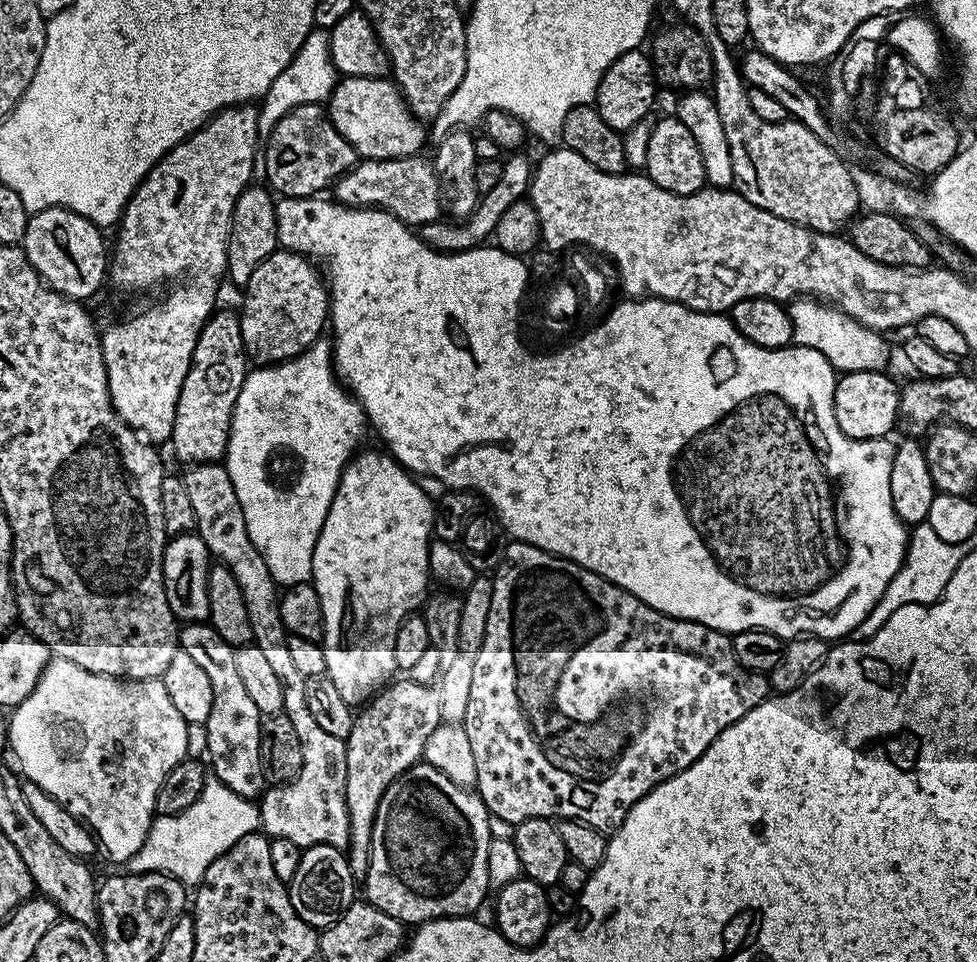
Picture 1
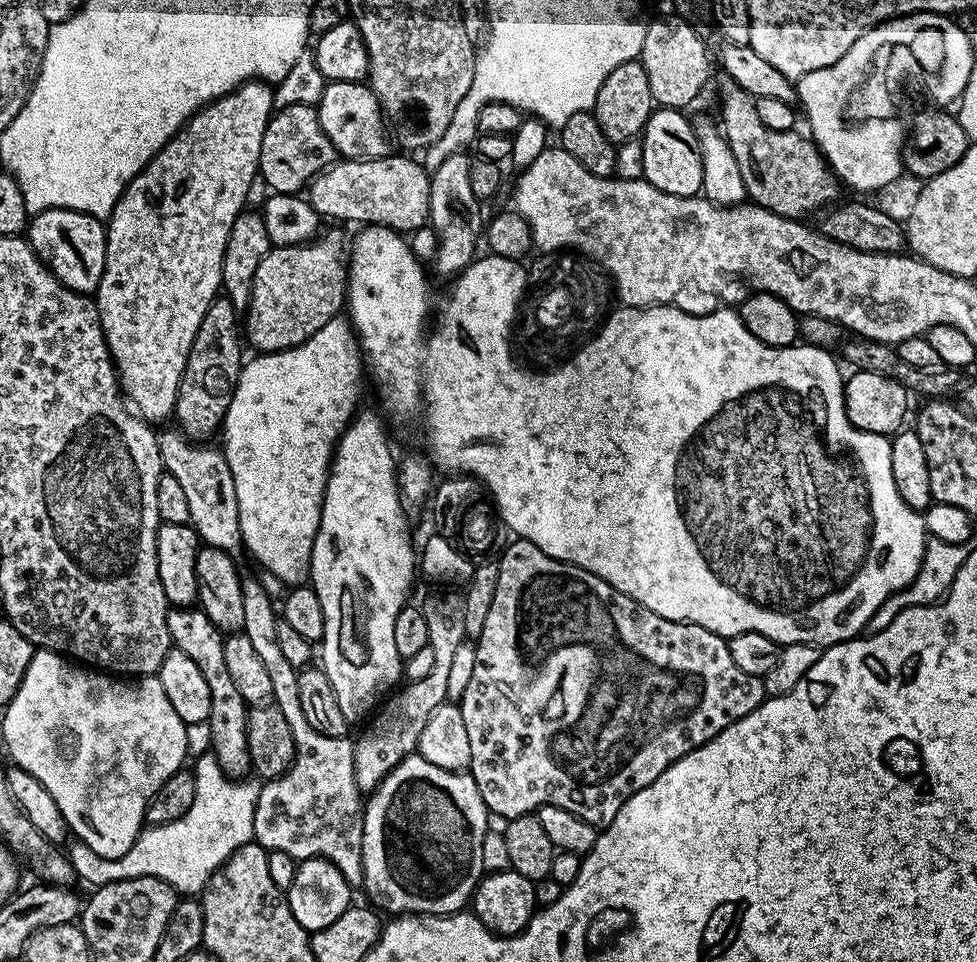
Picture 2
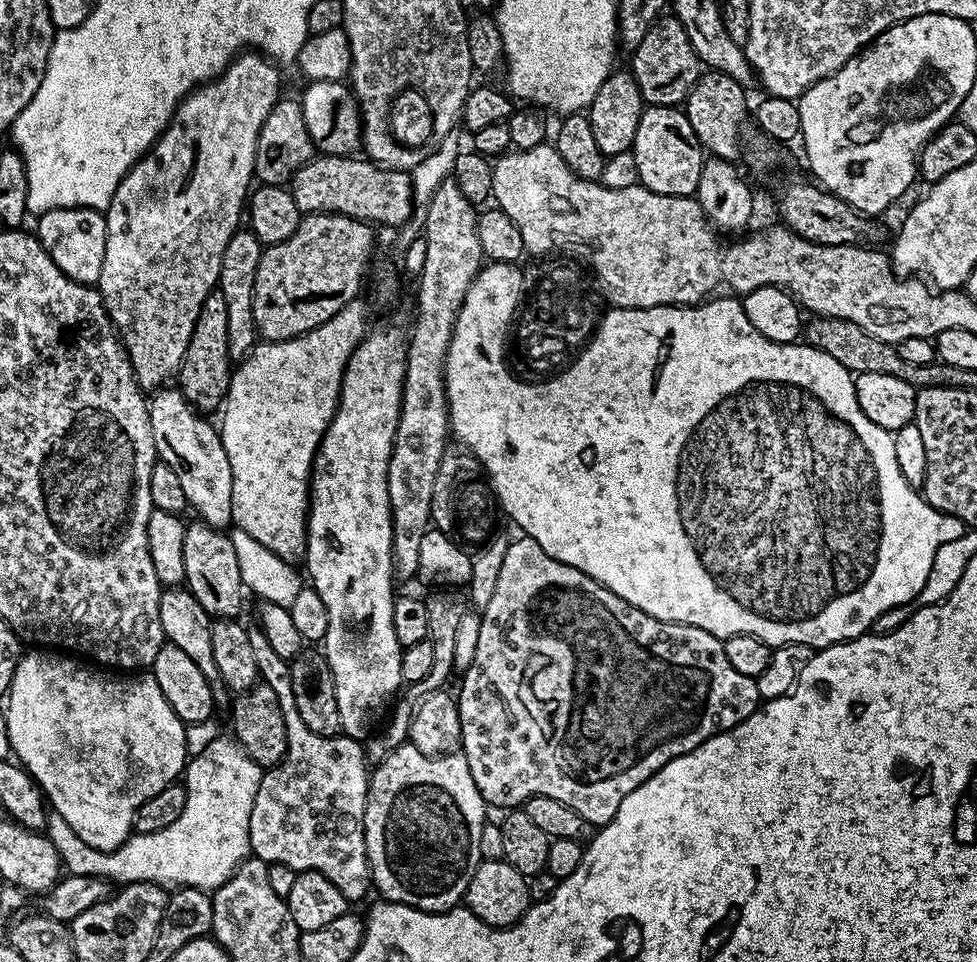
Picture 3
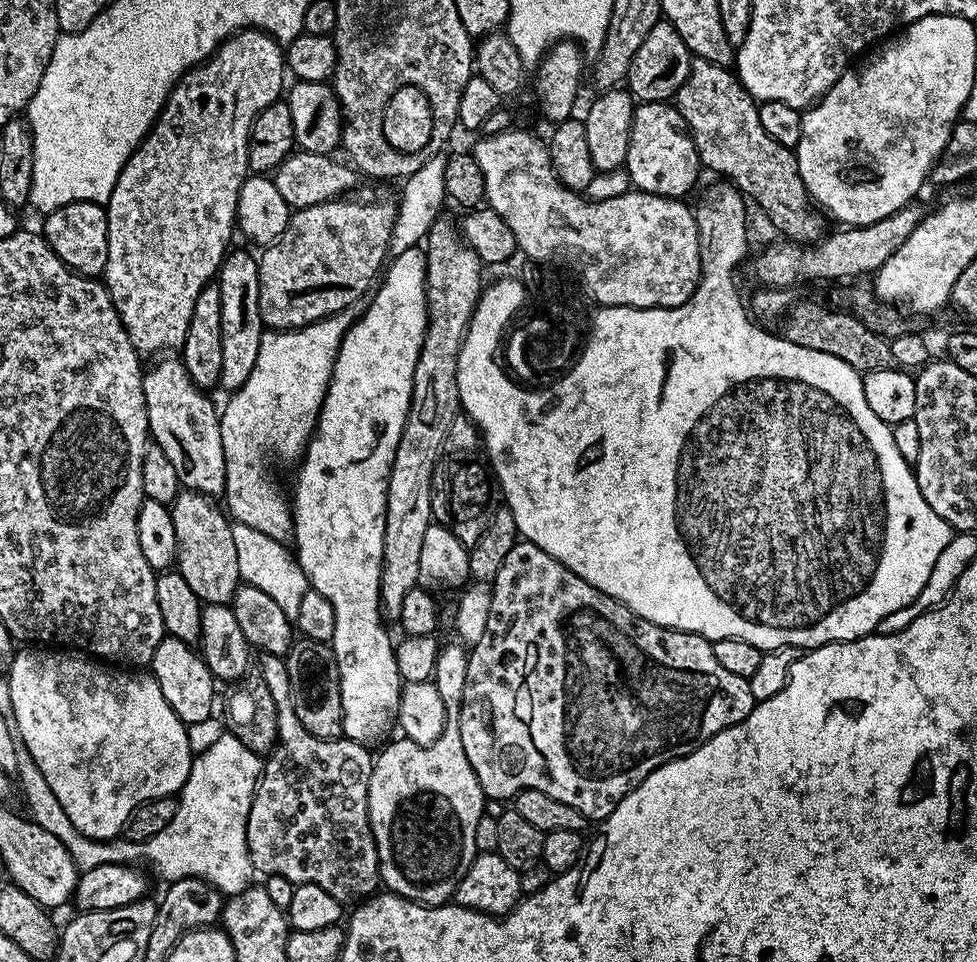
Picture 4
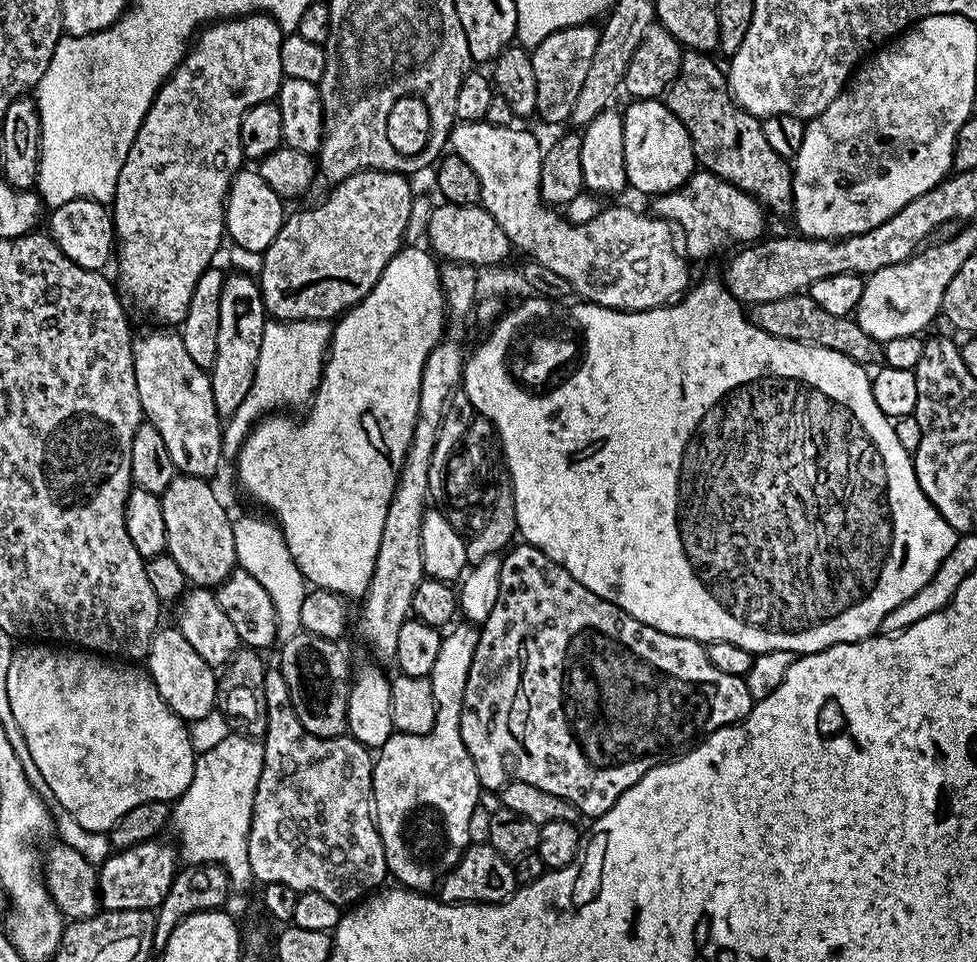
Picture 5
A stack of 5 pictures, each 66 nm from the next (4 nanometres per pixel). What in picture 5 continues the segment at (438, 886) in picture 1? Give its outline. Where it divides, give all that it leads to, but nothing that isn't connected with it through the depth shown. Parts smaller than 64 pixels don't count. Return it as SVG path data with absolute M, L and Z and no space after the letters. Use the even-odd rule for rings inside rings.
M460 622L441 639L438 659L434 662L434 670L430 677L436 703L435 726L421 736L396 732L374 756L372 803L376 829L382 838L386 854L388 875L397 885L421 894L431 893L472 844L470 818L481 803L482 789L478 774L474 770L474 762L462 742L460 715L466 678L470 674L470 662L474 662L474 650L478 646L479 637L479 631L473 625Z

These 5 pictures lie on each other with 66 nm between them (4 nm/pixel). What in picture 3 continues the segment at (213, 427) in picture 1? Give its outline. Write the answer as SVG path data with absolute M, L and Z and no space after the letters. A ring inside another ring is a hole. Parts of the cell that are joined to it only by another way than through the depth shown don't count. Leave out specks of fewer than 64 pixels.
M213 290L202 302L198 322L194 322L194 334L190 346L180 363L178 387L180 393L192 403L193 408L204 414L212 414L219 409L228 396L228 387L232 381L234 361L226 338L226 298L219 290Z

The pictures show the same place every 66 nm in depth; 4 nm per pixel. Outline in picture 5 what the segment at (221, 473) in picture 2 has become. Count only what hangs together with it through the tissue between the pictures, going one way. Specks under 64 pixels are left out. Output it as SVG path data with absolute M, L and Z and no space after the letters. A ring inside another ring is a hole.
M152 326L149 332L144 332L132 341L134 356L134 374L138 382L138 398L140 411L150 423L162 434L166 442L166 450L170 450L170 458L174 458L177 473L185 476L202 476L212 478L216 467L222 461L222 417L214 406L214 390L211 375L198 366L186 354L186 346L182 346L179 331L169 330L164 326Z

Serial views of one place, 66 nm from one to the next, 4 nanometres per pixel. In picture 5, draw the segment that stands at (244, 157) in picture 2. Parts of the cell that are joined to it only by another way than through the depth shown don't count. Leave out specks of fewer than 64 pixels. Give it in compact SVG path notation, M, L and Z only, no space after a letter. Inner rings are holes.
M263 14L229 18L207 25L195 37L183 62L160 87L144 125L138 130L128 157L124 159L116 183L116 199L110 205L114 236L119 241L118 288L129 301L132 299L161 325L183 324L198 278L213 267L215 260L212 259L220 243L225 243L224 206L228 189L245 163L240 145L242 118L248 108L277 99L280 83L286 79L280 49L285 35L276 20Z

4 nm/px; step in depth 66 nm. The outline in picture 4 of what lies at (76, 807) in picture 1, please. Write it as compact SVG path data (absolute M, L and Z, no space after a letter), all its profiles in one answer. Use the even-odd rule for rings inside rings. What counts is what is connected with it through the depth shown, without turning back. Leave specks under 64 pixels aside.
M32 646L29 649L29 652L17 651L6 672L10 702L13 703L14 718L17 719L22 742L25 743L26 750L33 755L34 762L37 763L38 769L42 770L42 775L50 784L54 797L58 798L58 802L61 803L74 826L78 826L78 830L82 830L82 834L86 834L92 840L115 840L123 833L124 824L137 806L154 798L176 796L184 787L186 778L190 774L194 755L190 750L187 727L180 721L178 714L174 714L170 702L166 702L162 694L162 686L158 686L156 677L147 671L125 670L120 666L109 666L99 659L89 658L87 655L77 654L72 650L53 650L48 646Z

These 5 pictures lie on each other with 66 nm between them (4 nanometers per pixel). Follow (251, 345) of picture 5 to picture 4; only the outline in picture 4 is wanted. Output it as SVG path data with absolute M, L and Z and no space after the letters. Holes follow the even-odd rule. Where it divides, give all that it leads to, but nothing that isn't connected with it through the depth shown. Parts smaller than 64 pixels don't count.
M229 251L220 263L218 283L222 294L222 374L219 387L231 394L250 378L254 362L258 362L258 346L262 342L265 326L260 317L258 302L258 274L260 262L248 252Z

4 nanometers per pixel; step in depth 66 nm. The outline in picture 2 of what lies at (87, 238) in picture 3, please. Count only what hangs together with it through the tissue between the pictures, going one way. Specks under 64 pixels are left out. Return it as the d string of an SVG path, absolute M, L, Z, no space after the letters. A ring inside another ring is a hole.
M48 208L31 217L26 239L40 263L50 269L60 283L75 292L95 293L106 258L106 228L97 217L75 212L72 208Z

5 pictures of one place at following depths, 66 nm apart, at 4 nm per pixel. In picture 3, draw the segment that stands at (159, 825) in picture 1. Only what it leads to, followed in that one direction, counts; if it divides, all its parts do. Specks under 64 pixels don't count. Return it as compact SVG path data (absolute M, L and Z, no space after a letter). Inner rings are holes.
M221 734L202 754L187 761L182 773L186 806L166 830L136 832L122 846L107 852L90 846L90 842L82 842L70 824L51 811L45 821L45 833L58 850L65 871L71 875L117 880L115 883L120 886L150 882L172 890L200 888L211 893L224 885L249 855L250 810L254 810L254 794L258 794L261 775L261 768L244 753L243 746Z

